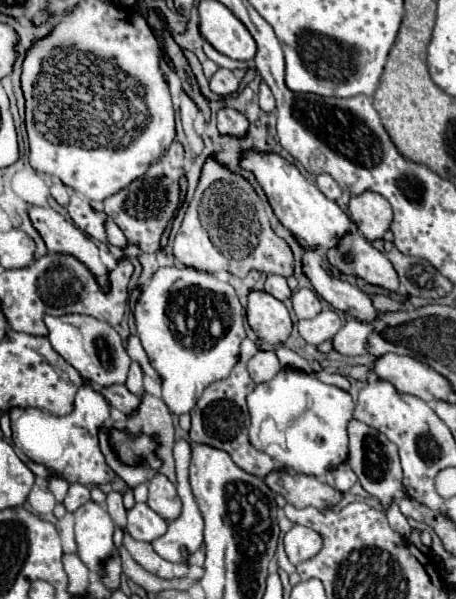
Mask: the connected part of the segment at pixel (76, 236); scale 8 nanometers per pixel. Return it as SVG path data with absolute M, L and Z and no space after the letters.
M30 206L28 216L32 226L42 236L48 252L76 256L90 268L100 288L108 290L108 268L102 264L96 244L86 234L82 234L80 228L76 228L72 222L68 222L62 214L58 214L52 208Z

